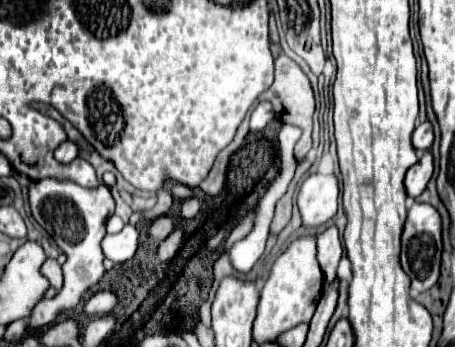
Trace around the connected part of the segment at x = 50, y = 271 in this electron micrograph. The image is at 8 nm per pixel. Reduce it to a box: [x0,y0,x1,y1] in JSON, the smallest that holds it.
[41,258,61,290]

